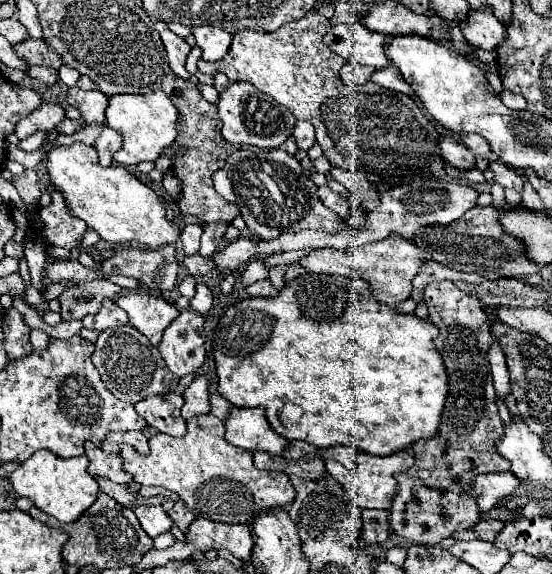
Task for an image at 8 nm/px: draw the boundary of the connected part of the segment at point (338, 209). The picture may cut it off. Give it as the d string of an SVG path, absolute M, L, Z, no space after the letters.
M327 185L319 187L317 195L319 195L319 199L323 201L323 205L325 205L325 207L329 207L331 211L335 211L341 219L347 219L347 215L349 215L349 203L347 203L347 199L345 199L345 197L341 197L341 195L333 193Z

